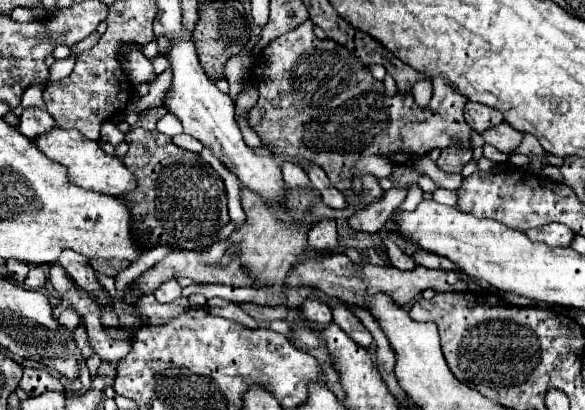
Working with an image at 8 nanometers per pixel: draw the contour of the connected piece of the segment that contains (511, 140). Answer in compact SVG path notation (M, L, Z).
M500 123L498 127L494 127L494 129L488 129L484 135L484 141L486 143L490 143L490 145L494 145L498 151L502 151L502 153L512 153L512 151L516 151L516 147L522 143L522 139L524 139L524 135L522 133L518 133L516 129L512 129L510 125L506 125L506 123Z

